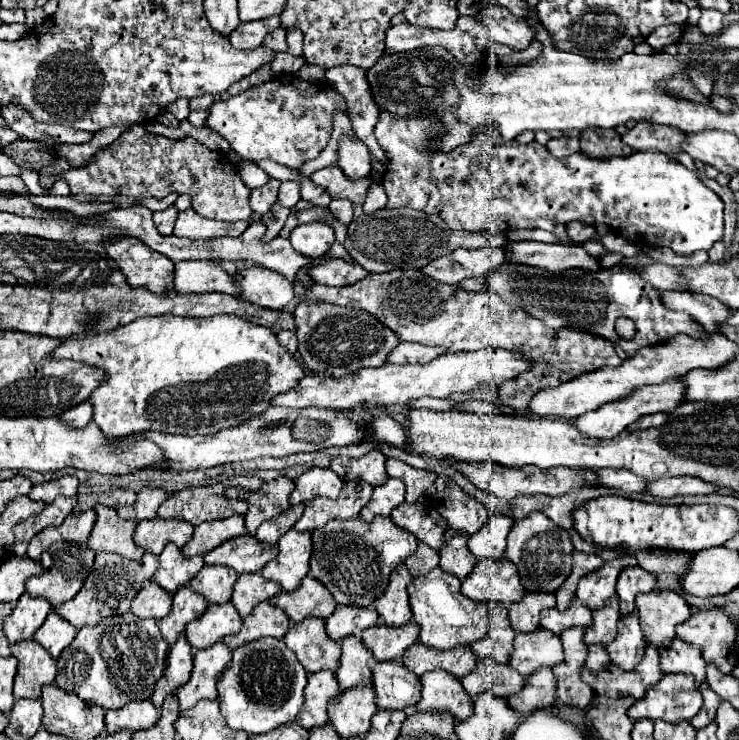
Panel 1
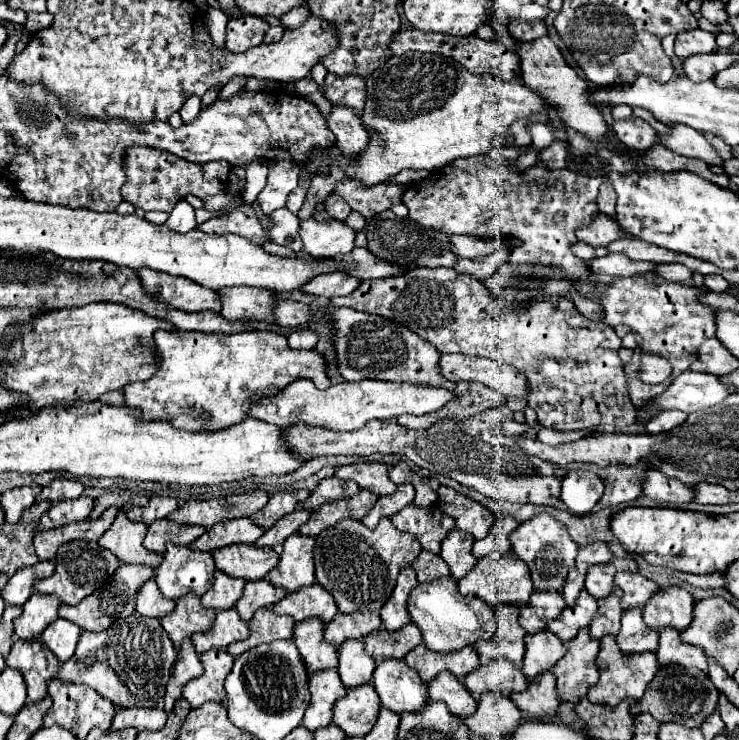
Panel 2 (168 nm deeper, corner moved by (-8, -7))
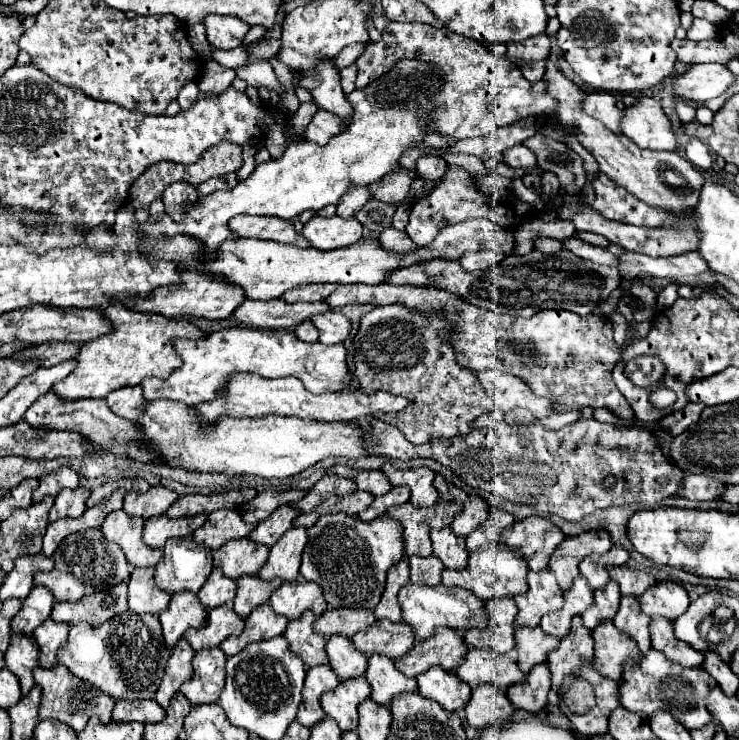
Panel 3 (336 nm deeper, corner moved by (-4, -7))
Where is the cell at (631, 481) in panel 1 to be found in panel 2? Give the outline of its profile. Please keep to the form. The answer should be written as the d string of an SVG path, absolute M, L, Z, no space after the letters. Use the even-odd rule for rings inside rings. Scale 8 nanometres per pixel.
M661 471L647 473L647 481L643 485L643 495L647 495L649 499L655 499L661 505L671 505L671 507L679 507L679 505L691 503L695 499L691 485L671 479L671 477L663 475Z

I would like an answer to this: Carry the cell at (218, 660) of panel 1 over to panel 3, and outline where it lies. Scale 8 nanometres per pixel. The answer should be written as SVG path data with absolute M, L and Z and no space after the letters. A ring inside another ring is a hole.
M219 647L197 651L193 657L193 677L181 685L181 693L191 705L215 703L225 685L225 661L227 657Z

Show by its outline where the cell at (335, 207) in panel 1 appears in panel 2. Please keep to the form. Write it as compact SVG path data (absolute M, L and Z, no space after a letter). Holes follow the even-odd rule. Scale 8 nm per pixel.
M329 193L324 203L325 211L327 211L333 219L345 221L345 219L347 219L347 215L351 213L351 207L349 207L349 205L339 197L339 195L335 195L335 193Z

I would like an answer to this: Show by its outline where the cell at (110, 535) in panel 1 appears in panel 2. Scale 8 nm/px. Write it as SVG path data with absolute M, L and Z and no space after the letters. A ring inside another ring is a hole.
M119 511L113 525L101 535L99 545L115 553L123 563L139 563L155 569L159 567L163 555L147 551L143 547L145 533L147 533L145 523L133 523L127 519L125 511Z

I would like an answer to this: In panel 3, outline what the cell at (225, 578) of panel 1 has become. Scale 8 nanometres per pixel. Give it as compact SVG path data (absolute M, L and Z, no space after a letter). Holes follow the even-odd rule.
M215 567L211 571L211 575L207 577L205 585L201 587L201 591L197 593L197 597L205 609L213 609L219 605L231 605L233 597L235 597L235 589L237 589L235 581L227 579L223 575L223 571L219 571Z

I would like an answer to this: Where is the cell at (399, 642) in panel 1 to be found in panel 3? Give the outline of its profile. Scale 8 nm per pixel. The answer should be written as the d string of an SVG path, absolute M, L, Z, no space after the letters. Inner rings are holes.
M377 621L375 625L355 633L353 643L357 651L363 651L365 655L377 653L395 661L403 657L407 651L411 651L415 643L415 635L413 629L403 621L399 623Z

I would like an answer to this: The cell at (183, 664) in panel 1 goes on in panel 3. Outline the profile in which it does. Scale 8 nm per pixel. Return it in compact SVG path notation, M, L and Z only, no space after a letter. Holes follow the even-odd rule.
M179 639L179 643L175 645L167 667L165 667L165 677L157 689L157 703L167 709L171 697L179 691L179 687L191 679L193 675L193 667L191 667L191 659L193 659L195 651L191 649L191 645L185 639Z

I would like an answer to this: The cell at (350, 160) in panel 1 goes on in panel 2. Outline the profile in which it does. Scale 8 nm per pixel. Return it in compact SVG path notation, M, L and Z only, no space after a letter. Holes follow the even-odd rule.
M333 105L327 125L335 133L337 145L347 157L357 155L363 147L367 147L367 131L363 129L363 123L353 109L345 105Z

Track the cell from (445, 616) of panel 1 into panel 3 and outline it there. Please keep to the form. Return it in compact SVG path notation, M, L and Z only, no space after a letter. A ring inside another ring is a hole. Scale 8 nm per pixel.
M407 583L399 591L399 605L403 609L403 621L413 627L417 641L429 639L437 627L469 631L469 629L483 629L487 625L483 601L475 593L459 587L445 587L445 585L429 587L429 585Z

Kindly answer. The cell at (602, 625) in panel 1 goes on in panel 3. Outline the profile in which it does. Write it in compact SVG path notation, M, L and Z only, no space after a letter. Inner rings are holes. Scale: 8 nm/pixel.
M609 581L603 589L595 591L595 603L589 607L581 617L583 625L587 629L595 629L597 625L611 621L615 617L615 611L619 611L619 585L615 581Z

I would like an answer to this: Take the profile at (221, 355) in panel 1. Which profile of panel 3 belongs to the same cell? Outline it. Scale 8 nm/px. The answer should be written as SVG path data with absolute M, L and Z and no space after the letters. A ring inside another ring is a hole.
M231 327L215 331L203 339L173 339L175 351L179 353L183 367L175 369L167 379L143 379L141 389L147 401L153 399L173 399L185 405L199 405L217 399L225 393L229 377L233 373L255 373L265 379L297 377L311 393L329 393L349 387L349 371L345 363L343 345L323 345L323 343L303 343L291 331L265 331Z

